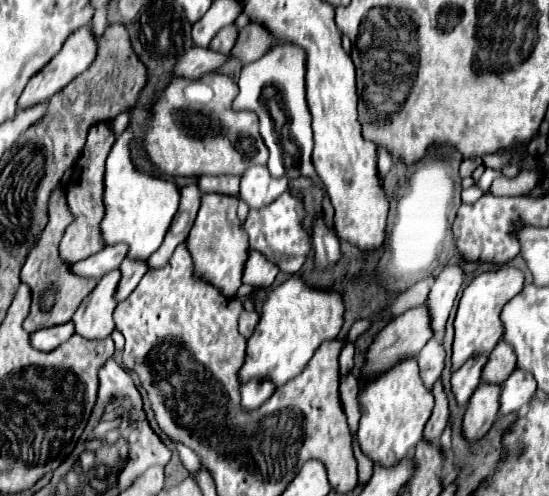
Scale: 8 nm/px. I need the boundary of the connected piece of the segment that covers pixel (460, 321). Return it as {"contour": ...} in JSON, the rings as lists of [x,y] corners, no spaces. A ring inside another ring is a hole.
{"contour":[[[502,265],[496,271],[484,271],[472,279],[460,297],[460,305],[454,319],[454,345],[452,345],[452,371],[456,371],[474,351],[490,353],[504,335],[504,325],[500,319],[502,307],[522,291],[524,273],[514,265]]]}

